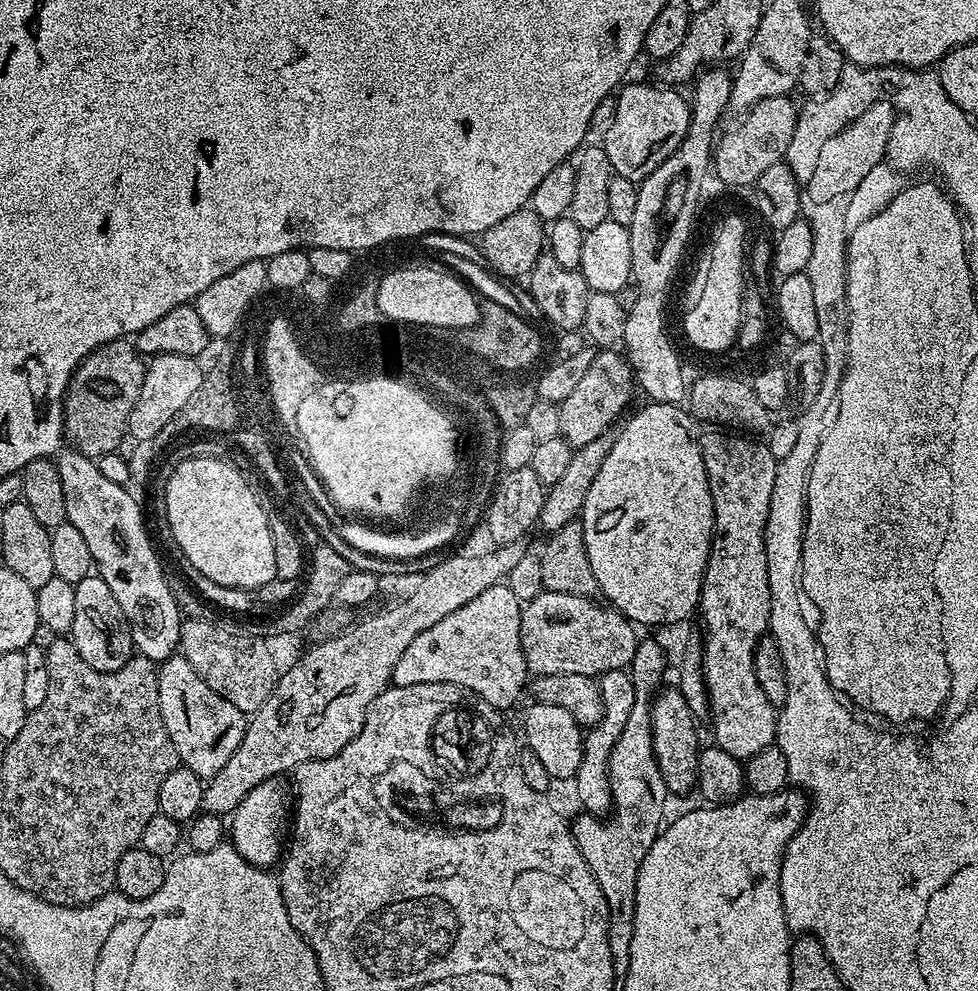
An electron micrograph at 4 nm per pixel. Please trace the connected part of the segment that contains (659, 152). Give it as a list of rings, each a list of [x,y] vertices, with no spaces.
[[[660,82],[627,84],[619,89],[615,97],[616,109],[604,132],[602,147],[606,150],[606,158],[610,158],[610,166],[615,175],[641,182],[678,150],[690,126],[691,107],[685,97],[683,100],[676,93],[679,91],[675,87]]]

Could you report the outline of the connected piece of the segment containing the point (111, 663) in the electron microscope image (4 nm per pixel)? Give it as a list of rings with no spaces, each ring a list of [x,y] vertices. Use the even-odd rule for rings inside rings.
[[[98,574],[82,578],[74,590],[74,626],[70,633],[72,645],[82,654],[82,658],[94,670],[113,672],[134,655],[132,631],[128,620],[122,614],[122,606],[118,606],[118,598],[106,586],[106,582]]]

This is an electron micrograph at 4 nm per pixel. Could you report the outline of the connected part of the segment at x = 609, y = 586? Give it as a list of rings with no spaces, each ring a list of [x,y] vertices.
[[[645,403],[641,412],[629,415],[623,421],[624,429],[616,432],[614,446],[610,446],[610,454],[606,454],[606,462],[602,462],[602,470],[594,478],[590,486],[590,494],[586,494],[586,502],[582,513],[584,537],[586,538],[586,554],[590,558],[590,567],[594,569],[594,578],[598,582],[603,599],[617,612],[624,615],[633,625],[640,624],[680,624],[688,615],[697,611],[700,602],[700,587],[706,570],[708,555],[712,549],[712,523],[714,522],[714,506],[710,494],[710,482],[706,478],[706,466],[702,462],[700,445],[697,437],[692,437],[691,424],[693,417],[683,407],[674,404]]]

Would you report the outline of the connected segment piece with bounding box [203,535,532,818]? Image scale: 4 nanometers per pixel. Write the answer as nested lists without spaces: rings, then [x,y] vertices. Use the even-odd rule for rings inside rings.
[[[527,535],[480,554],[447,555],[434,570],[421,575],[421,581],[404,600],[348,629],[345,627],[332,635],[334,637],[302,653],[285,672],[283,669],[279,673],[270,698],[266,698],[260,709],[251,713],[244,726],[242,742],[238,742],[238,750],[234,750],[230,762],[226,762],[226,766],[222,766],[222,770],[218,770],[218,774],[205,783],[203,811],[221,818],[227,817],[238,806],[238,802],[242,802],[242,798],[254,790],[254,786],[275,776],[283,777],[302,762],[325,760],[342,751],[362,730],[374,698],[378,698],[378,694],[382,694],[392,684],[394,666],[398,666],[398,658],[406,654],[410,642],[423,630],[428,630],[447,615],[472,602],[490,586],[503,583],[510,570],[514,570],[515,564],[532,550],[530,541],[531,537]]]

